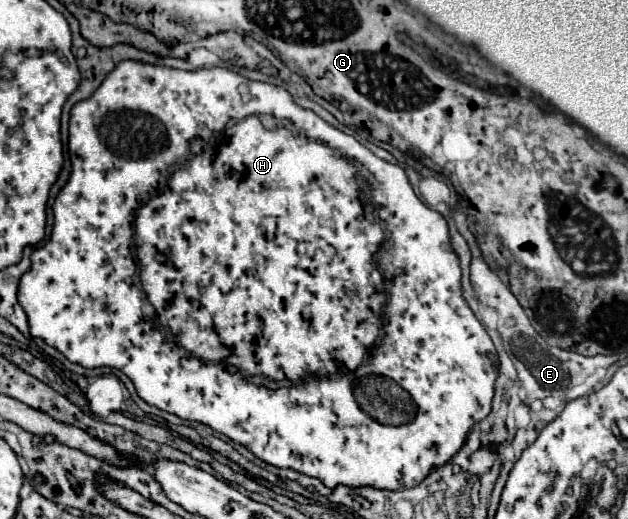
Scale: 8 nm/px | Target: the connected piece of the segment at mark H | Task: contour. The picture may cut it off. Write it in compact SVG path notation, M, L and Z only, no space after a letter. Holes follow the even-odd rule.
M124 60L122 64L118 64L118 68L114 68L114 72L110 72L110 76L106 76L106 84L102 84L102 88L98 88L98 92L94 92L94 96L90 100L82 100L82 104L76 104L72 108L68 148L70 148L70 158L72 158L72 174L70 174L68 184L60 190L60 194L52 206L52 210L54 210L52 236L50 236L48 244L34 248L34 252L30 256L32 268L20 280L18 302L22 304L24 312L28 314L30 334L34 338L42 338L48 346L62 352L70 362L80 364L82 368L98 368L98 366L116 368L134 382L138 396L144 402L148 402L150 406L176 414L178 418L184 418L184 420L202 422L202 424L210 426L212 430L228 436L236 444L246 446L256 458L260 458L272 466L278 466L278 468L292 468L306 476L314 476L328 488L334 488L338 484L344 484L350 488L372 486L372 488L386 488L386 490L412 488L428 476L432 466L442 466L448 460L452 460L452 456L464 444L470 428L478 420L488 416L492 396L494 396L494 382L498 376L496 350L494 350L494 344L492 344L490 336L486 334L484 326L476 320L476 316L466 306L466 302L460 294L460 264L458 264L456 252L450 248L446 220L436 210L430 210L424 202L420 202L420 198L414 194L414 190L406 178L406 172L400 166L380 160L368 148L364 148L356 138L344 134L338 128L332 128L322 118L318 118L312 110L306 110L306 108L300 108L298 104L294 104L292 96L284 88L246 80L244 76L240 76L228 68L186 72L186 70L158 68L152 64L138 64L134 60ZM240 84L246 84L250 88L248 102L244 102L238 92ZM258 116L274 116L276 120L290 120L294 124L294 128L300 132L300 136L292 134L286 128L276 128L276 132L266 130ZM230 120L234 120L238 124L234 124L226 130L222 152L214 146L208 146L206 152L202 152L190 160L192 144L196 140L210 140L214 134L222 132ZM342 156L346 156L348 160L356 160L354 164L362 164L362 168L366 168L366 172L370 176L374 176L368 182L368 186L370 186L368 190L370 190L370 200L376 206L376 216L380 218L382 226L378 224L378 218L372 212L368 212L364 206L368 196L364 196L358 188L356 166ZM172 170L176 170L176 172L170 176L164 194L160 194L162 174L168 174ZM134 214L136 214L136 240L138 240L136 256L142 264L140 280L148 294L150 304L158 312L160 326L156 324L156 320L144 316L144 312L142 312L142 306L146 300L144 290L134 282L136 272L138 272L134 250L132 250L134 248L134 232L132 232ZM382 276L390 282L388 290L386 290L388 300L386 300L384 308L382 308L382 300L384 300ZM378 312L382 312L384 332L382 332L382 328L378 328ZM162 328L170 330L176 336L176 340L192 356L198 356L200 359L182 358L180 348L176 346L174 340L170 342L166 338L166 332ZM378 332L382 332L382 340L376 342L368 364L362 364L364 358L368 356L366 344L374 344L374 340L378 338ZM218 364L224 364L228 370L246 372L248 376L260 374L260 376L276 380L276 382L282 382L286 378L294 384L278 388L278 390L270 390L270 388L250 382L246 376L242 376L238 372L232 374L224 366L218 366Z

